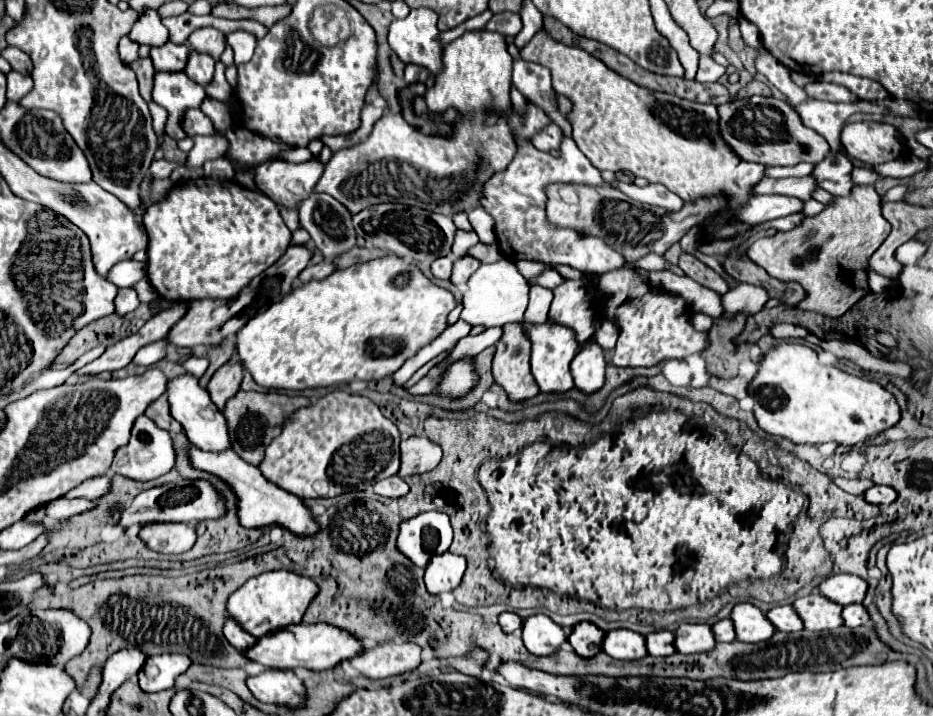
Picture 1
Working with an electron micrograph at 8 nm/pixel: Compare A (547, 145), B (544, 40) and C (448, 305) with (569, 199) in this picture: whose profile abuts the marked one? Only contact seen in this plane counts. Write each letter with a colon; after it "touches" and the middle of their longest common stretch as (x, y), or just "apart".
A: apart
B: touches (711, 194)
C: apart

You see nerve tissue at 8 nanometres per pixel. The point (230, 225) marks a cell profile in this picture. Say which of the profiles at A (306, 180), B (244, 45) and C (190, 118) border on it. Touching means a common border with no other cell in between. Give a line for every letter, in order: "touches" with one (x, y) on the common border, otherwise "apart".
A: touches (270, 198)
B: apart
C: apart

